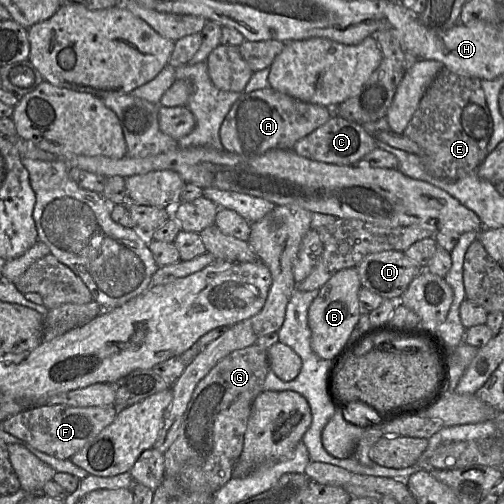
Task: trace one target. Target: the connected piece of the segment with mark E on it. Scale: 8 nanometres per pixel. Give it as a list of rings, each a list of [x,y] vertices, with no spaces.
[[[443,68],[423,95],[404,135],[419,148],[417,154],[425,171],[434,178],[455,182],[476,172],[483,162],[493,132],[481,79]]]

